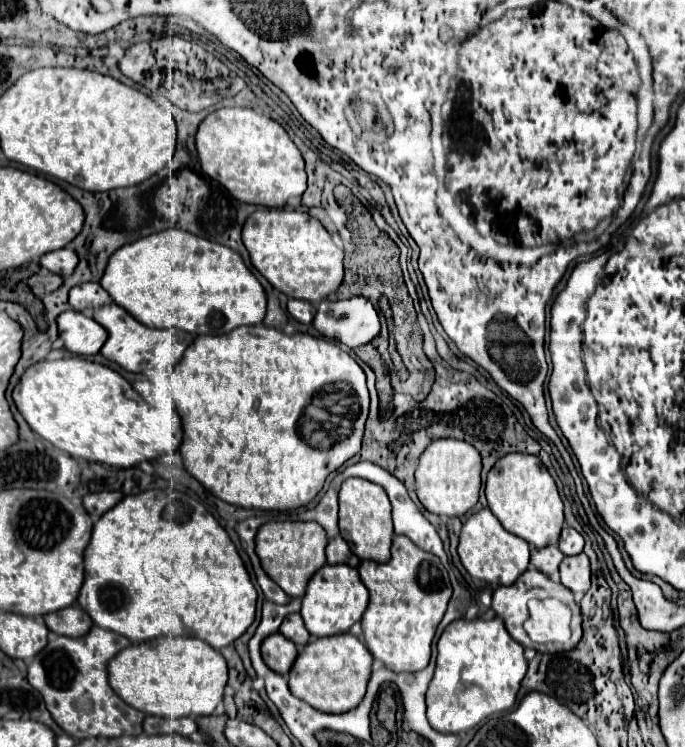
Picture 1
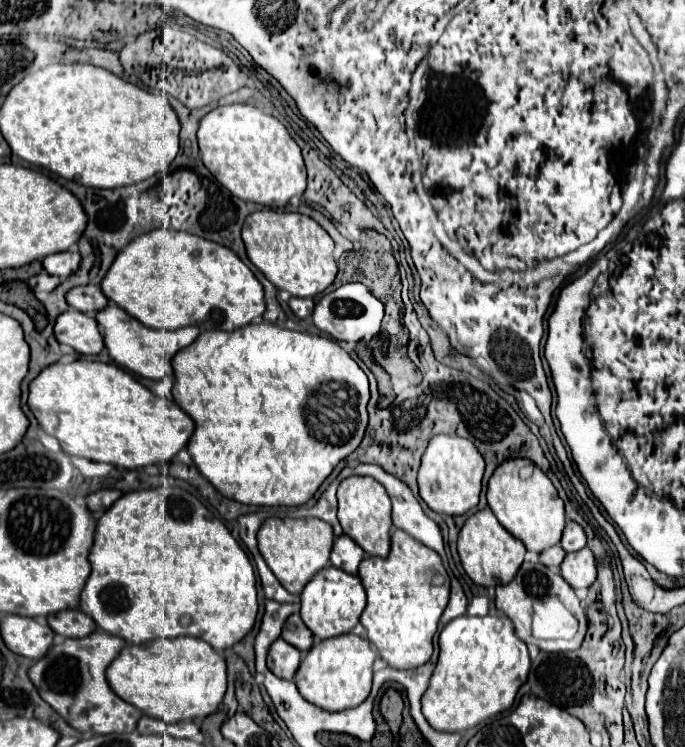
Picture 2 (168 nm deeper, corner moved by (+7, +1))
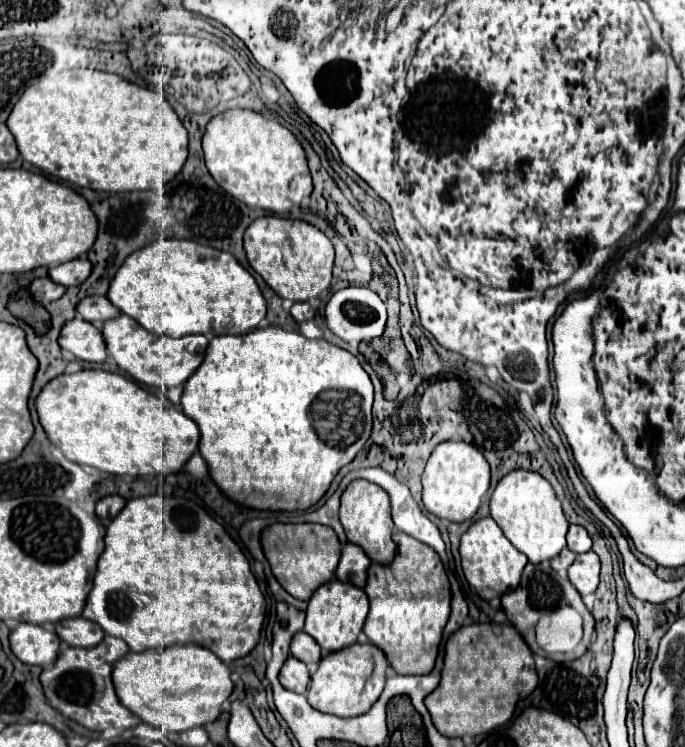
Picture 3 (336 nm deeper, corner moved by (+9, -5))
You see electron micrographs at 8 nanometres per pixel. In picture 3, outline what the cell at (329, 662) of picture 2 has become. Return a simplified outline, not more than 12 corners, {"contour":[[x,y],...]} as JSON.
{"contour":[[354,643],[320,661],[310,705],[358,717],[378,701],[388,659]]}

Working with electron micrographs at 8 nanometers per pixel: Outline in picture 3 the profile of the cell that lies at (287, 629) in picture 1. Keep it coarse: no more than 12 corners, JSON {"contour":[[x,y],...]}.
{"contour":[[304,631],[294,635],[290,651],[313,674],[322,649]]}

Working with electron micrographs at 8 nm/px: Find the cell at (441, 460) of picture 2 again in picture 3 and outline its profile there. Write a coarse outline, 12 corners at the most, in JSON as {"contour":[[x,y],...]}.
{"contour":[[444,441],[422,475],[424,507],[460,523],[490,489],[474,445]]}

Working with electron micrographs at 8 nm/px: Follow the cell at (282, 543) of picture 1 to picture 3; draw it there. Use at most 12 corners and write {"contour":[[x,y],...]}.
{"contour":[[274,523],[262,549],[280,585],[308,601],[334,577],[330,527]]}

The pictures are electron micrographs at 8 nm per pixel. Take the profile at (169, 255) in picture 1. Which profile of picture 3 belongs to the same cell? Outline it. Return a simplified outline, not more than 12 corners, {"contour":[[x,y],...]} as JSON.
{"contour":[[189,239],[130,255],[108,299],[156,335],[266,317],[234,255]]}

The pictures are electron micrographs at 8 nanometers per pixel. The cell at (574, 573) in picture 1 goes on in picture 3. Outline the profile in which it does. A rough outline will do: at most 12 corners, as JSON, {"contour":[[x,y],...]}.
{"contour":[[576,555],[568,577],[582,597],[596,591],[600,559]]}

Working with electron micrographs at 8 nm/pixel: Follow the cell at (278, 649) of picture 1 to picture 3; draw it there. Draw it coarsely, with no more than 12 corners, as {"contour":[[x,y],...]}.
{"contour":[[296,657],[280,671],[280,683],[294,693],[306,693],[310,671]]}

